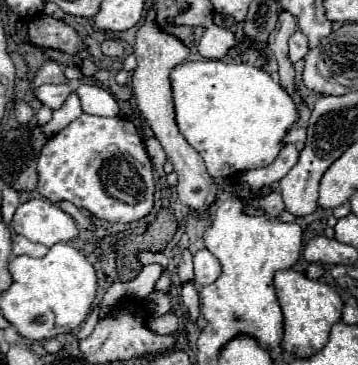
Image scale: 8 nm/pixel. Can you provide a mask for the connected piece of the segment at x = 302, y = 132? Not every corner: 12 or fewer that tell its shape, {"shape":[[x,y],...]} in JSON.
{"shape":[[306,129],[290,130],[283,138],[300,152],[305,146]]}

